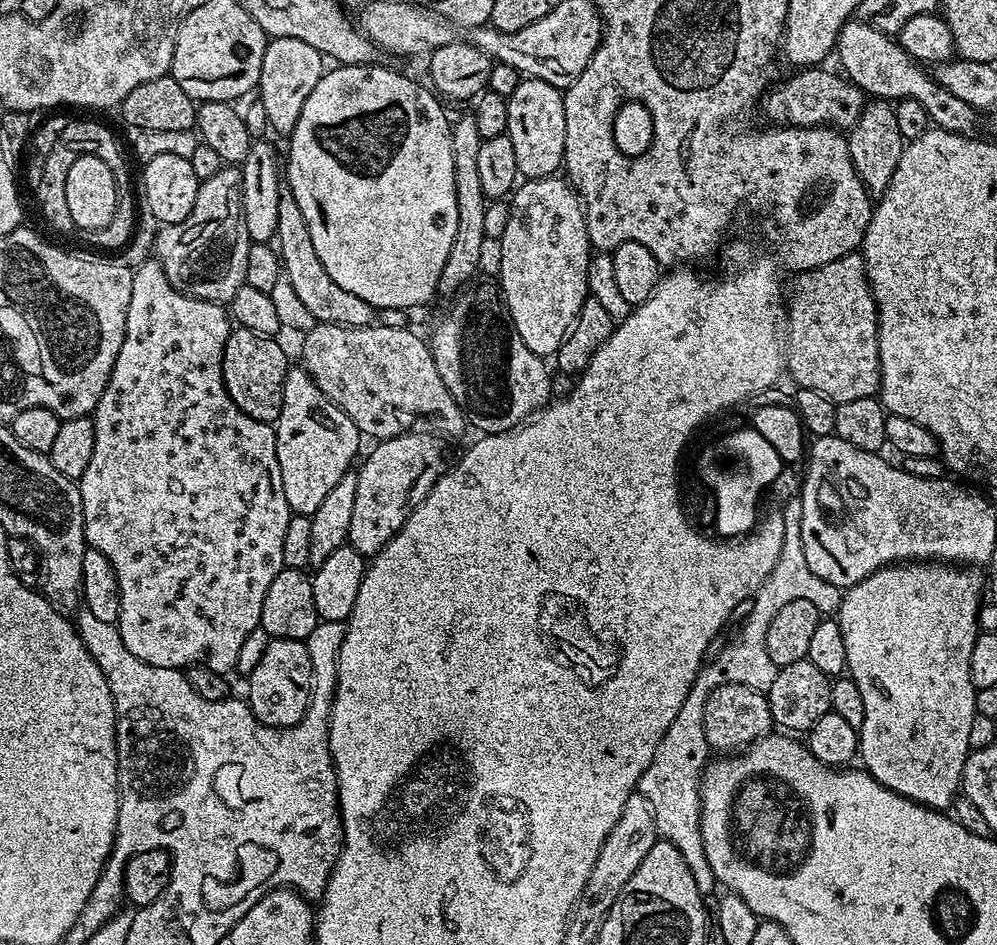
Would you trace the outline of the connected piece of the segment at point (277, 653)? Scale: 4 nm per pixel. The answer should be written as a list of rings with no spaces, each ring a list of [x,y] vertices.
[[[269,639],[266,654],[258,666],[247,673],[248,696],[246,703],[261,724],[271,728],[289,728],[306,714],[312,701],[312,671],[307,643],[303,640]]]

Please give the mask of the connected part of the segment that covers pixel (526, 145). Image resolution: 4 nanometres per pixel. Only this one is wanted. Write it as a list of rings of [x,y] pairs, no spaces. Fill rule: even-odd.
[[[521,79],[518,90],[507,96],[508,131],[514,142],[514,159],[518,162],[520,176],[537,180],[561,171],[566,146],[566,110],[564,92],[550,86],[550,82]]]

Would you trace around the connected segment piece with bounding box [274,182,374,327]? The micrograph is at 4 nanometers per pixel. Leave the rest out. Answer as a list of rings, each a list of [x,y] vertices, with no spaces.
[[[287,182],[280,185],[278,230],[274,244],[280,254],[282,275],[290,280],[294,294],[298,294],[299,301],[310,310],[316,322],[334,323],[342,327],[366,327],[373,323],[374,309],[370,302],[354,298],[350,290],[342,290],[342,286],[338,286],[338,282],[334,282],[330,274],[326,274],[326,266],[322,266],[318,253],[314,250],[306,218],[302,215],[302,210],[298,210],[298,202],[294,202],[294,194]]]

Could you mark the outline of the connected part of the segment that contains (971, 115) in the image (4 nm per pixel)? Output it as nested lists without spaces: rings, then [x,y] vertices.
[[[857,20],[844,24],[836,39],[836,58],[839,58],[845,77],[859,86],[865,95],[875,99],[914,100],[926,108],[929,121],[948,132],[960,135],[975,133],[977,113],[974,108],[952,96],[939,85],[917,61],[903,50],[899,43],[884,33]]]

